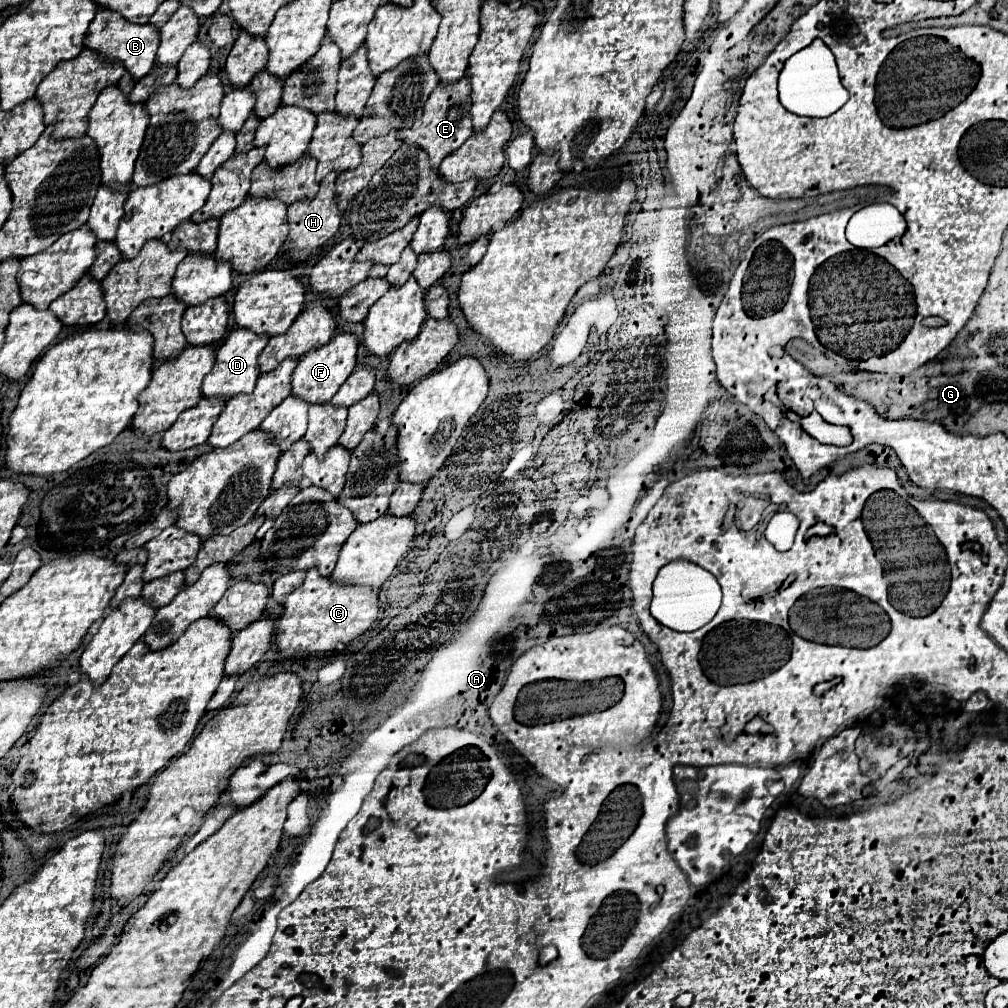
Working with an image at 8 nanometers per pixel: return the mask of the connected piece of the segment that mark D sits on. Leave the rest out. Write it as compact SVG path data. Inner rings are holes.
M234 329L228 335L228 339L220 345L212 371L204 377L202 397L218 397L218 399L228 401L234 395L252 393L254 385L256 385L256 379L260 375L260 371L258 371L258 355L262 353L266 343L268 343L266 335L256 335L256 333L248 331L248 329Z

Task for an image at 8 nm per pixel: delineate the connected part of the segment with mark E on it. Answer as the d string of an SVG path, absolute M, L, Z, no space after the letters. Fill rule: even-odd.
M468 75L464 79L460 79L456 85L438 85L430 99L424 105L424 115L420 121L416 121L416 125L412 125L410 129L400 131L400 141L406 145L416 145L420 149L424 149L430 157L430 167L434 171L438 171L442 159L446 155L450 155L452 151L456 151L470 135L472 135L472 119L470 119L470 85L468 85Z

